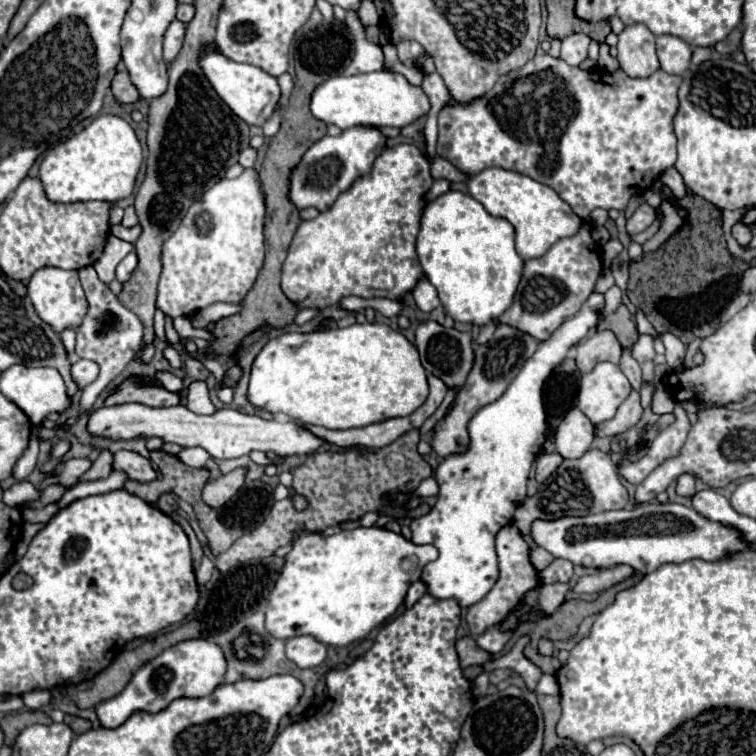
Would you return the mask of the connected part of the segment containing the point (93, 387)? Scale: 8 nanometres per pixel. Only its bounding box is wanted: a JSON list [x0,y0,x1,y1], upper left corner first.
[75,266,143,416]

